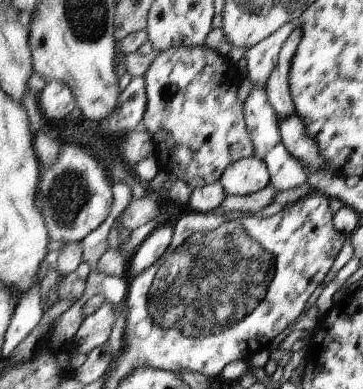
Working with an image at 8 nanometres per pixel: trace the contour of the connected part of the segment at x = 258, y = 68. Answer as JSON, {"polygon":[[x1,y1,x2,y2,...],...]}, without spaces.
{"polygon":[[292,20,280,26,272,35,269,35,258,45,248,48,245,53,247,75,254,84,265,86,276,65,282,45,290,32,296,28,296,21]]}

